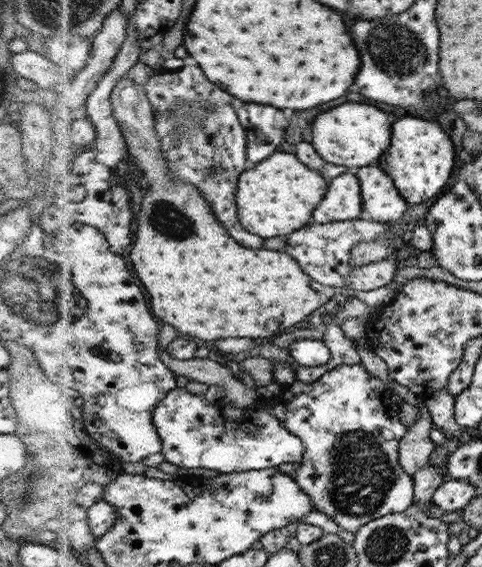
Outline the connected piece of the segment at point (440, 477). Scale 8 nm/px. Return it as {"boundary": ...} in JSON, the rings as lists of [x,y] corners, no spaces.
{"boundary":[[[428,463],[426,467],[420,469],[420,471],[413,475],[416,503],[434,519],[440,519],[446,514],[441,508],[430,504],[438,486],[441,486],[448,480],[448,476],[444,476],[447,475],[446,471],[445,474],[442,474],[442,472],[438,466],[432,466]]]}

